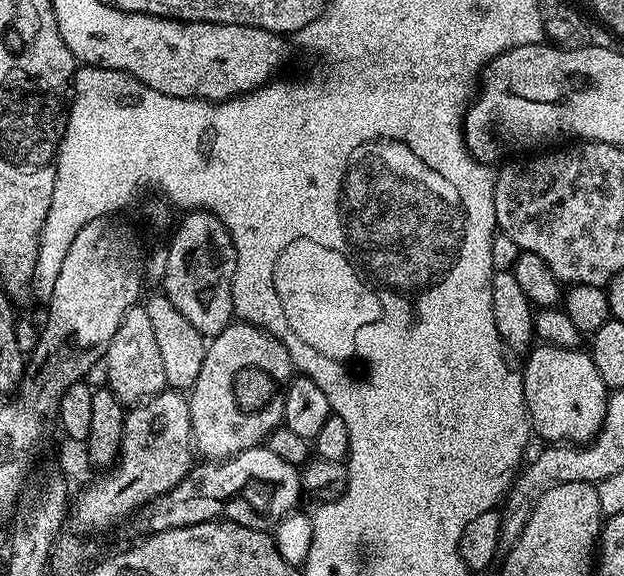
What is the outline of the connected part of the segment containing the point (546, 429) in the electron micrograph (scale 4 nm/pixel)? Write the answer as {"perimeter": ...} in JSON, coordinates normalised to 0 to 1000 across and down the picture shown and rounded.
{"perimeter":[[[862,595],[848,608],[841,623],[843,635],[835,635],[833,646],[851,747],[861,757],[864,752],[875,769],[944,769],[954,764],[971,736],[974,677],[968,658],[962,658],[962,644],[955,644],[955,630],[949,630],[944,611],[931,604],[905,606]]]}

